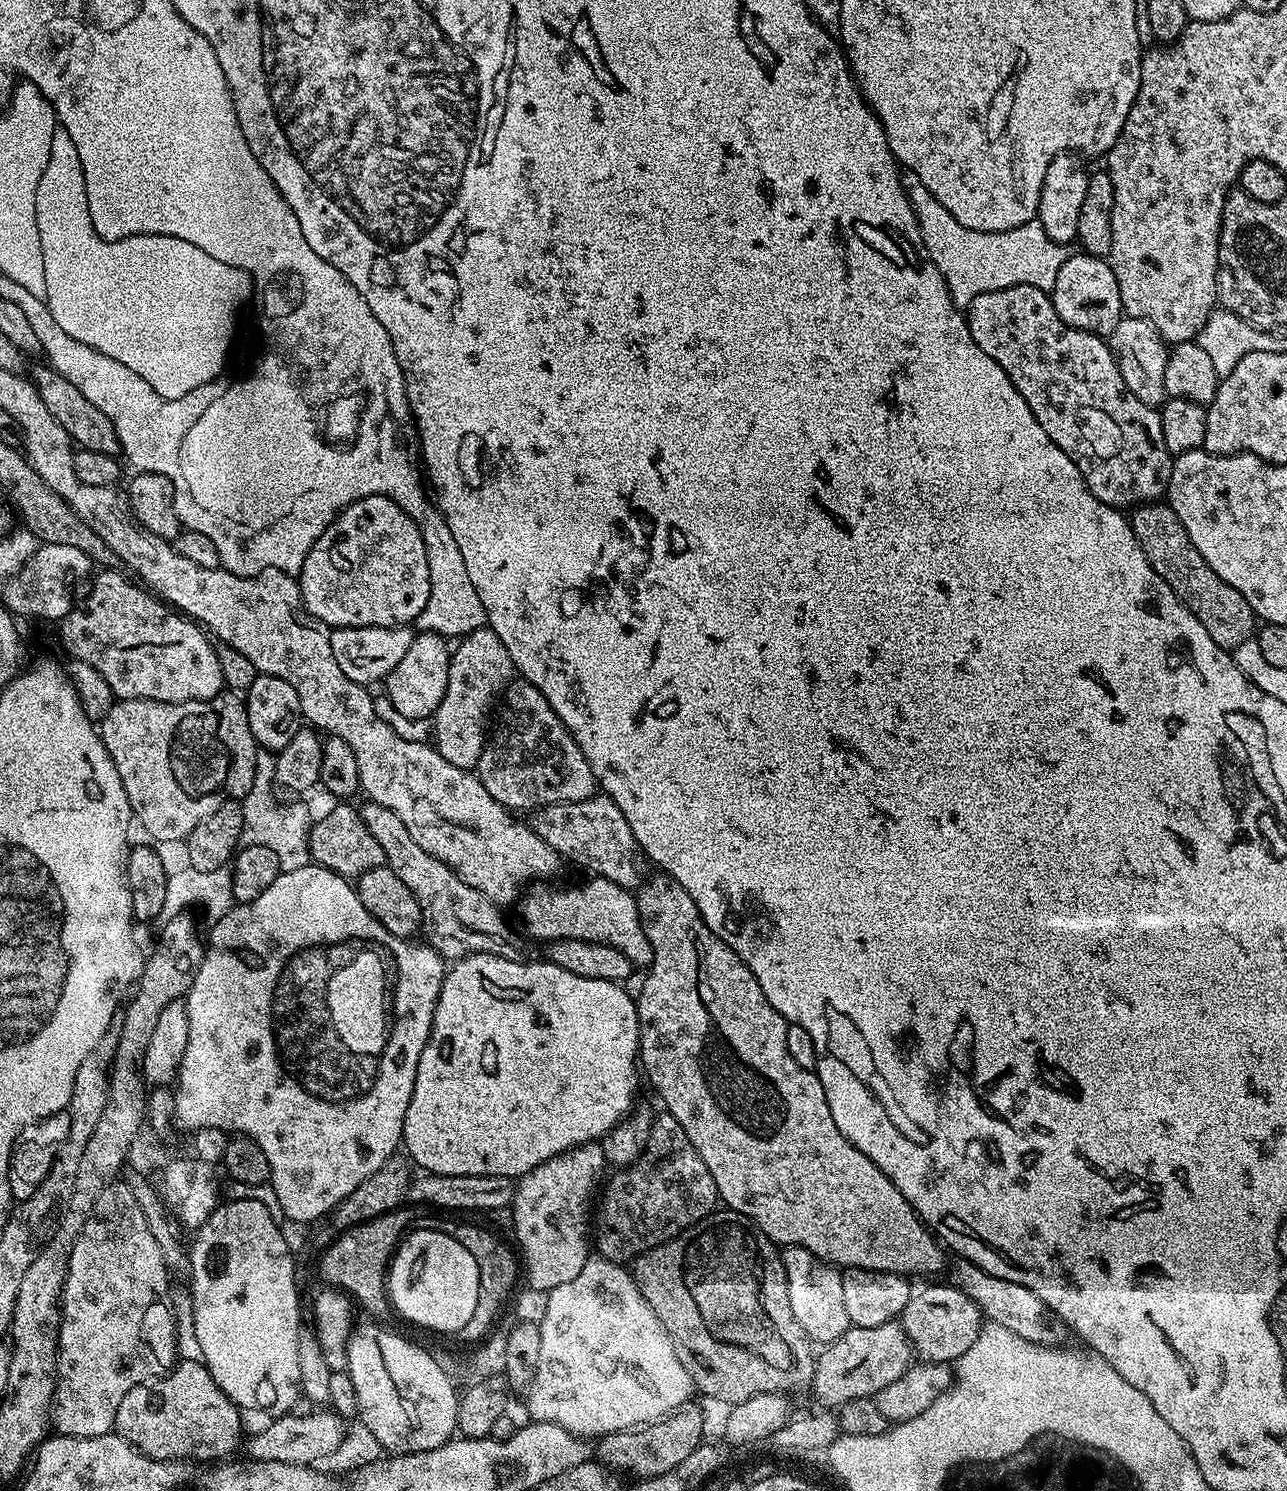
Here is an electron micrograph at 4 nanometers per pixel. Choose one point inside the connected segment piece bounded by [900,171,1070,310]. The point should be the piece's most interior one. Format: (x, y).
(971, 262)

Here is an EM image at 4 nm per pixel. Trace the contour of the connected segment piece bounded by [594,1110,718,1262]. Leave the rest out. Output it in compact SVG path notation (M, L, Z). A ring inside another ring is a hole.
M661 1111L655 1117L655 1124L649 1136L648 1145L640 1159L629 1167L621 1167L613 1171L612 1181L604 1188L604 1197L600 1200L600 1209L596 1212L596 1228L594 1224L594 1248L601 1257L613 1262L628 1262L637 1254L675 1238L692 1224L698 1223L714 1212L718 1204L714 1178L710 1170L706 1170L706 1162L694 1150L690 1138L686 1138L686 1130L678 1126L678 1118Z

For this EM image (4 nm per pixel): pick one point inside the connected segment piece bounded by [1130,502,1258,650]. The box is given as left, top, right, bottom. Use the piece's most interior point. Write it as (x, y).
(1229, 619)

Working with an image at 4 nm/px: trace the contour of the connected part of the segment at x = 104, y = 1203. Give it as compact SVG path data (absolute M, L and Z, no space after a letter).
M123 1182L108 1184L97 1198L90 1220L82 1242L75 1247L62 1297L58 1403L54 1408L54 1428L62 1436L105 1436L113 1431L122 1398L140 1384L168 1375L178 1360L176 1320L168 1305L170 1269L131 1186Z

